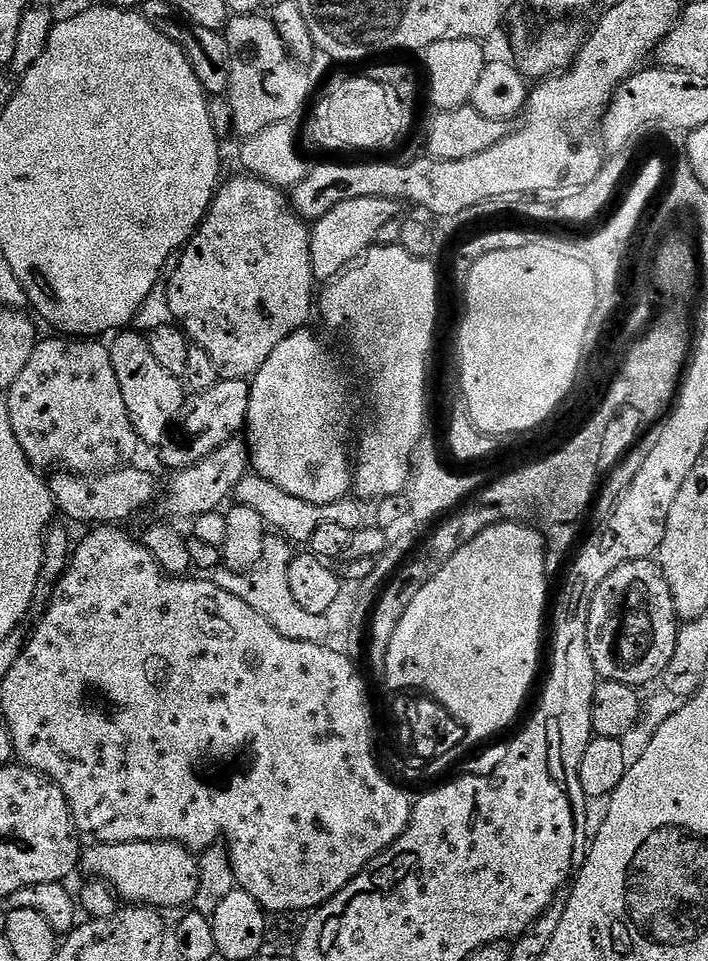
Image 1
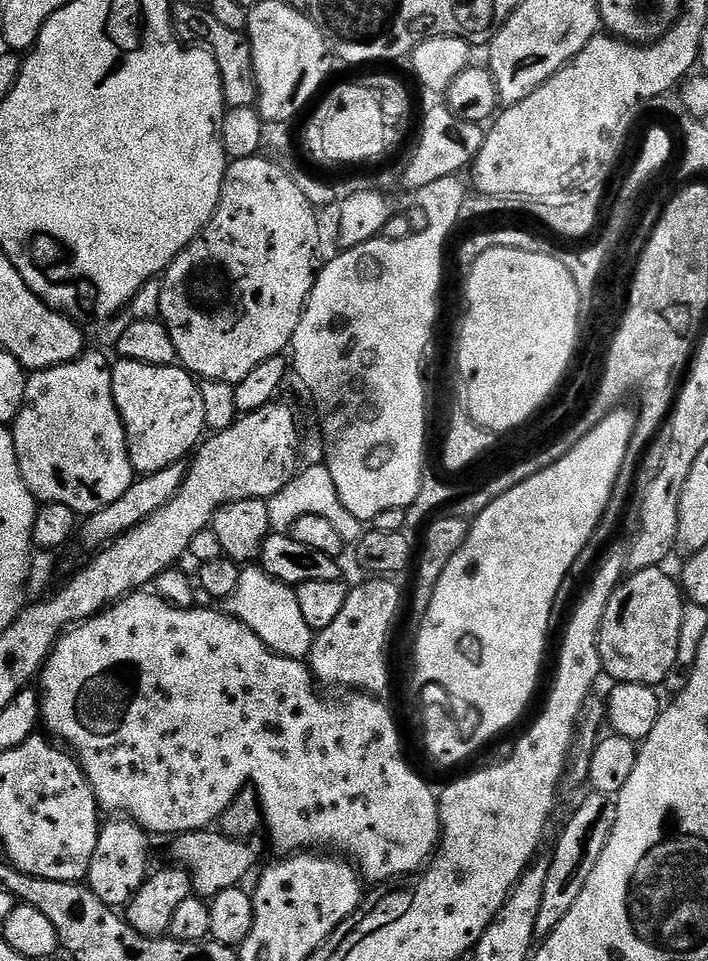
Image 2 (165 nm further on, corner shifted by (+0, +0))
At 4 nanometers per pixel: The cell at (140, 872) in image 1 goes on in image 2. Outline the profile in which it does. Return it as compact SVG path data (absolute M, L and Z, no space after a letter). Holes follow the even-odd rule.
M219 830L182 832L173 840L176 840L172 844L172 856L176 859L173 861L190 869L195 895L201 898L211 898L222 890L243 885L248 871L256 864L256 852L247 839L225 836Z

